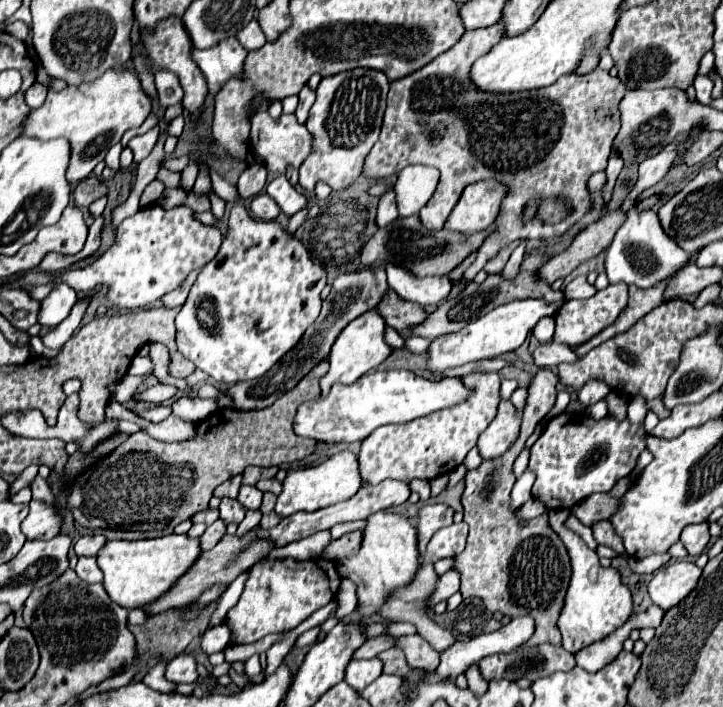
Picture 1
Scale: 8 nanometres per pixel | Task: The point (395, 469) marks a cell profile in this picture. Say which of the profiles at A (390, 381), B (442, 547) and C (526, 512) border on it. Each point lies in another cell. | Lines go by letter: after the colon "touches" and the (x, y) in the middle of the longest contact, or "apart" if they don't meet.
A: touches (429, 413)
B: apart
C: apart

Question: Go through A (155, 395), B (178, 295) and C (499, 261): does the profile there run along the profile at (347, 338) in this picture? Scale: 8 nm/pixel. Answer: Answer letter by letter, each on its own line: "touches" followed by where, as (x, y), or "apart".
A: apart
B: apart
C: apart

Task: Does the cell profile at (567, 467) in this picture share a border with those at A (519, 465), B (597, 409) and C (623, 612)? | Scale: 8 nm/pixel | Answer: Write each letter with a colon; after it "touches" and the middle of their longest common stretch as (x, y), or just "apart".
A: touches (528, 458)
B: touches (593, 418)
C: touches (561, 508)

